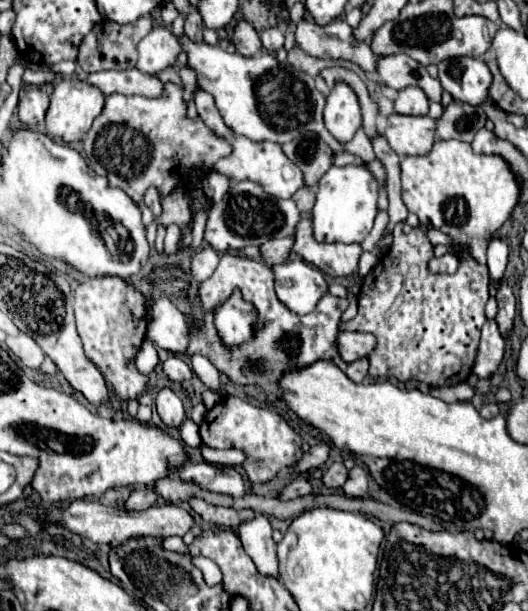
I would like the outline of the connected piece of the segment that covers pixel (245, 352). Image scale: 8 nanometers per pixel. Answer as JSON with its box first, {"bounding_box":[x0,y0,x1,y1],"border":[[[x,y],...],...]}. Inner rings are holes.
{"bounding_box":[186,255,348,395],"border":[[[222,255],[216,271],[210,279],[202,281],[198,285],[198,297],[202,305],[202,323],[194,325],[190,331],[190,343],[186,349],[186,357],[192,355],[204,355],[208,357],[220,373],[226,373],[226,377],[232,383],[238,385],[258,385],[262,389],[268,389],[272,393],[280,395],[280,379],[286,373],[310,367],[316,361],[330,361],[336,355],[336,335],[338,335],[338,323],[342,313],[348,307],[348,299],[340,299],[334,295],[324,295],[316,309],[308,315],[296,315],[292,313],[284,303],[278,301],[274,291],[274,273],[268,265],[256,259],[248,259],[242,255]],[[238,289],[242,293],[242,299],[252,303],[256,307],[258,319],[256,319],[256,333],[248,343],[228,347],[214,325],[214,309],[224,305],[226,299],[232,295],[232,291]]]}

